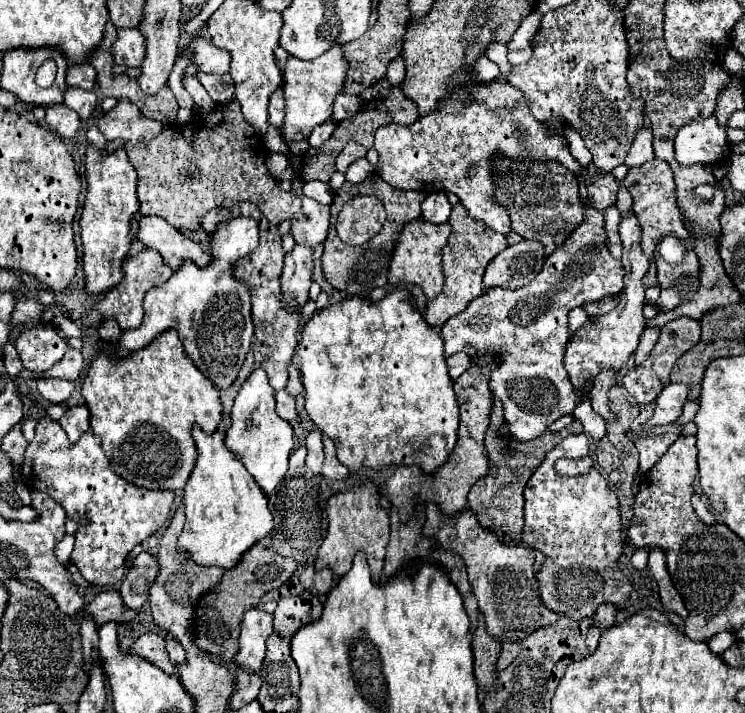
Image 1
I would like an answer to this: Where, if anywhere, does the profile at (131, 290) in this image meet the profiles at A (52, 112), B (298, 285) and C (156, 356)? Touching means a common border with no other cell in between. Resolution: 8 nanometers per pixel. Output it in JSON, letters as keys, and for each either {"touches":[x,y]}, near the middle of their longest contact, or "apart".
{"A":"apart","B":"apart","C":"apart"}

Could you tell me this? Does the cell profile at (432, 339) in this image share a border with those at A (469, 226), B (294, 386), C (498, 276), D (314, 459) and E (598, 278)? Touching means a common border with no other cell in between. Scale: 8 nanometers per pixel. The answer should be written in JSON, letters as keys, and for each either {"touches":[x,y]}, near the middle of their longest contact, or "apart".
{"A":{"touches":[428,323]},"B":{"touches":[300,376]},"C":"apart","D":{"touches":[319,430]},"E":{"touches":[443,343]}}

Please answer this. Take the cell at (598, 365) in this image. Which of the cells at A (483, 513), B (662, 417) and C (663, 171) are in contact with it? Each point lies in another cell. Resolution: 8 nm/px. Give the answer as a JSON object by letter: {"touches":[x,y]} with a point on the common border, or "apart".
{"A":{"touches":[581,424]},"B":"apart","C":{"touches":[640,235]}}

